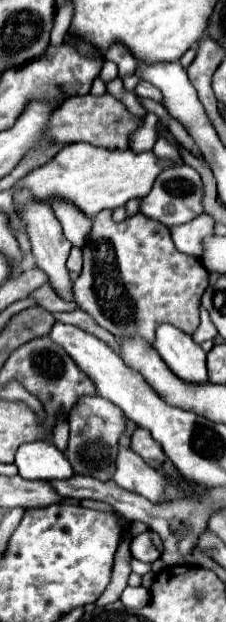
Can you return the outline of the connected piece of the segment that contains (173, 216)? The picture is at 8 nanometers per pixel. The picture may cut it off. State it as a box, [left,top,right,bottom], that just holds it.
[139,164,203,226]

